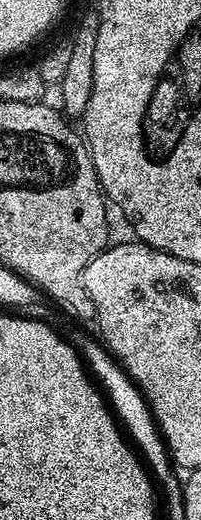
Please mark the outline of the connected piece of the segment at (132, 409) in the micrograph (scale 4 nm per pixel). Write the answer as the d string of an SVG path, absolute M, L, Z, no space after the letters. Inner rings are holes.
M97 339L94 340L88 341L80 348L81 355L84 357L93 379L97 381L101 391L108 397L108 403L115 417L120 421L125 435L132 441L133 447L144 457L153 479L157 481L160 488L160 483L162 483L164 491L177 493L180 488L180 480L174 477L175 469L172 467L170 454L166 451L166 441L163 440L162 434L158 430L158 421L155 420L150 405L146 403L145 396L138 391L138 385L126 375L121 363L115 360Z

